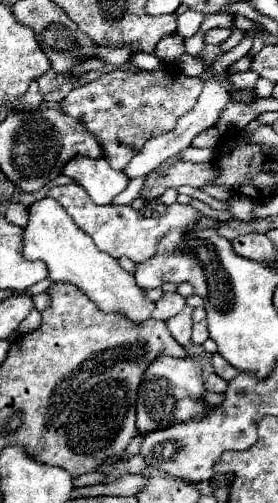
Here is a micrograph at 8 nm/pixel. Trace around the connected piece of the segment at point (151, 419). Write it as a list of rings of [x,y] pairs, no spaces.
[[[159,356],[157,360],[153,360],[145,374],[143,374],[143,382],[139,386],[139,398],[137,398],[137,428],[139,432],[151,432],[151,430],[159,430],[165,426],[171,426],[175,422],[187,422],[195,416],[205,414],[211,406],[207,406],[201,396],[203,396],[205,388],[203,388],[203,378],[201,378],[201,368],[193,358],[171,358],[171,356]]]

